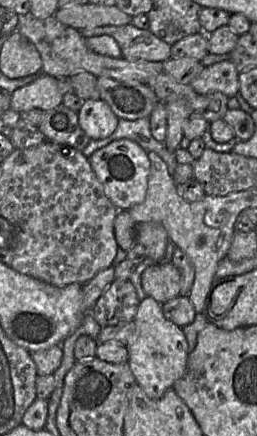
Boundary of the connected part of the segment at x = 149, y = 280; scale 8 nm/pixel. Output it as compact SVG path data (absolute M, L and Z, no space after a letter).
M157 263L145 269L141 283L148 297L164 304L180 295L181 274L172 263Z

